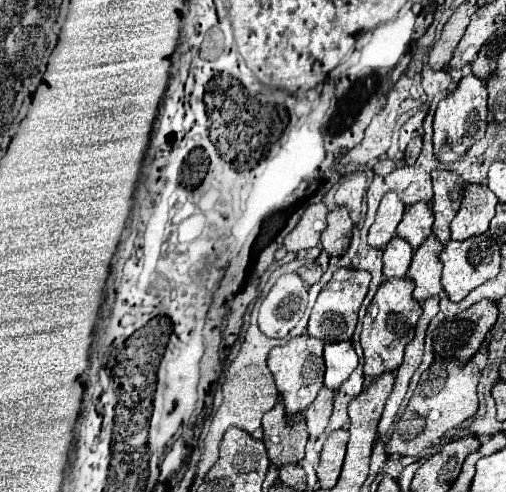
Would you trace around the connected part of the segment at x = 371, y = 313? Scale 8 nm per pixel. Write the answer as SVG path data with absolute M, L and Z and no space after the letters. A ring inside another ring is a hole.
M388 278L380 284L374 300L370 302L364 322L360 344L364 350L364 376L378 378L384 372L394 372L402 364L404 348L414 336L416 322L422 314L422 306L412 298L414 284L408 278Z

